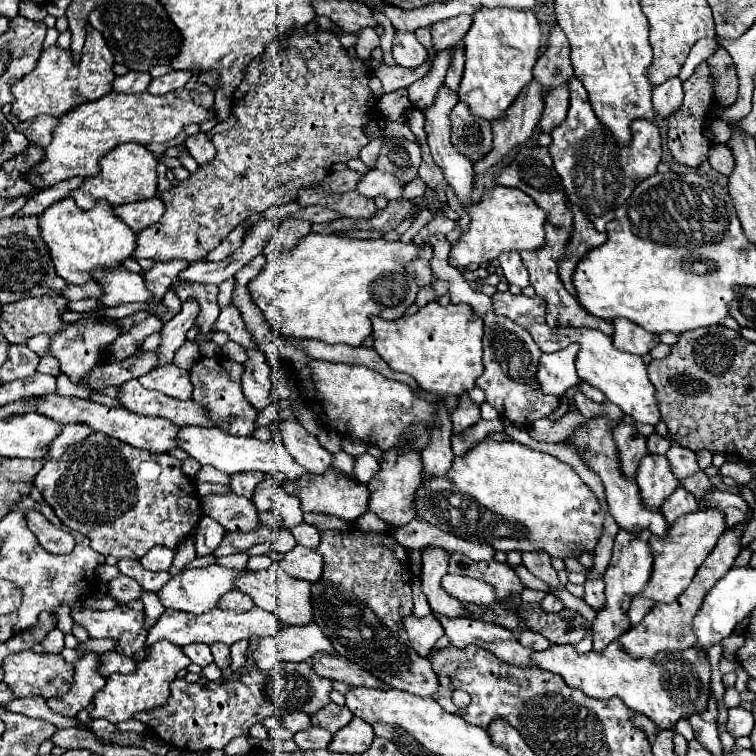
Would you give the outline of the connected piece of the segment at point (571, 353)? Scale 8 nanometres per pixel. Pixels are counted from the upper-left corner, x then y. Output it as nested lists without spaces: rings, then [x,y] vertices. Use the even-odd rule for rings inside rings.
[[[575,343],[557,351],[557,353],[543,353],[537,367],[539,387],[545,395],[561,397],[569,387],[577,385],[581,379],[575,371]]]

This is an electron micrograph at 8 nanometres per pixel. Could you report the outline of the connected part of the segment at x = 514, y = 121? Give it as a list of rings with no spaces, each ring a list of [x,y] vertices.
[[[533,79],[513,101],[513,105],[497,119],[491,121],[493,151],[475,163],[475,173],[485,173],[491,165],[503,159],[517,143],[525,143],[537,127],[543,113],[543,91]]]

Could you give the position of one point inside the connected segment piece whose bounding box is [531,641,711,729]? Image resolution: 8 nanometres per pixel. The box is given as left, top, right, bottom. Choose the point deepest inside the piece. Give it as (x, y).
(674, 684)

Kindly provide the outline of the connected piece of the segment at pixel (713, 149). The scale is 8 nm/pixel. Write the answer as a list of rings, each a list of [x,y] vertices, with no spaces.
[[[711,145],[709,147],[709,163],[715,171],[719,171],[723,175],[729,175],[733,171],[735,159],[733,159],[727,145]]]

